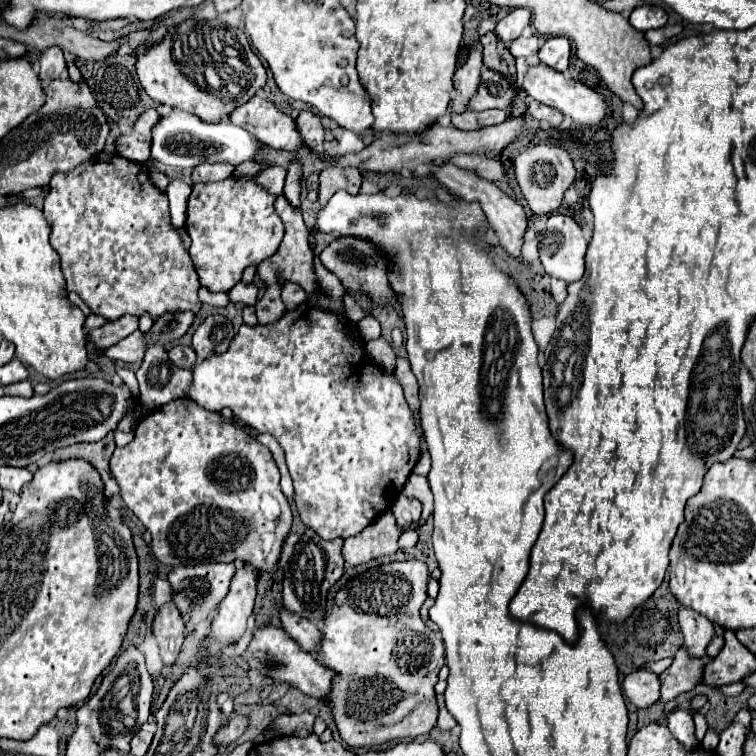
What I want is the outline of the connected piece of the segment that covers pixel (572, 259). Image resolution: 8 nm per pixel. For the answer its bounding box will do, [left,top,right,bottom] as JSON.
[538,214,588,284]

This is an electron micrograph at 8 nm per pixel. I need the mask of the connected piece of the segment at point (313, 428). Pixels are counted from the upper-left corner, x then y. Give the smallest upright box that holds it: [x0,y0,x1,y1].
[186,304,418,540]

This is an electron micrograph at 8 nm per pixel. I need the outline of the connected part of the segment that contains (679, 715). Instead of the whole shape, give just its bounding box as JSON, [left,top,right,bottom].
[668,710,700,748]

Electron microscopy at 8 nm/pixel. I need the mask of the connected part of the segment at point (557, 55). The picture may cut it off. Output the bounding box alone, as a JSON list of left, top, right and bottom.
[538,38,570,72]

